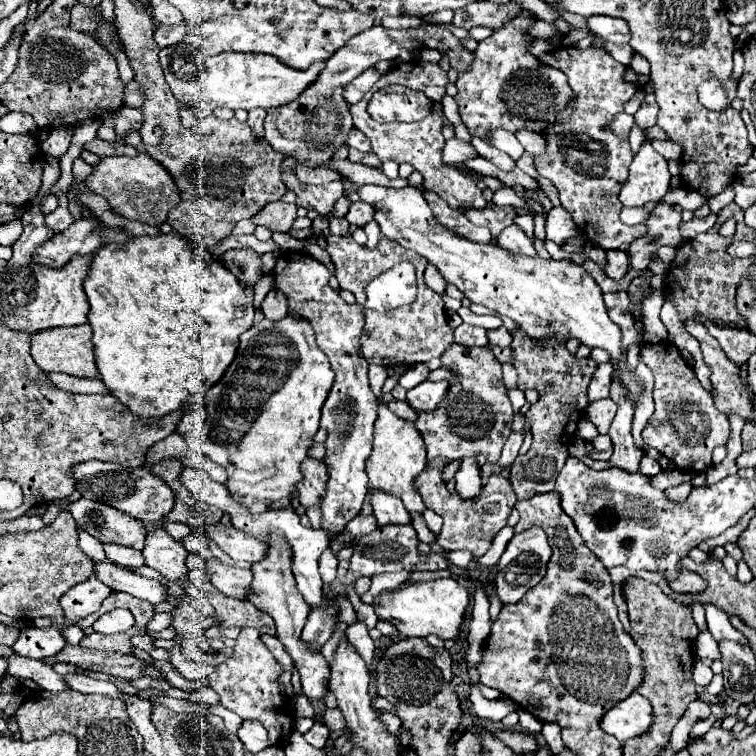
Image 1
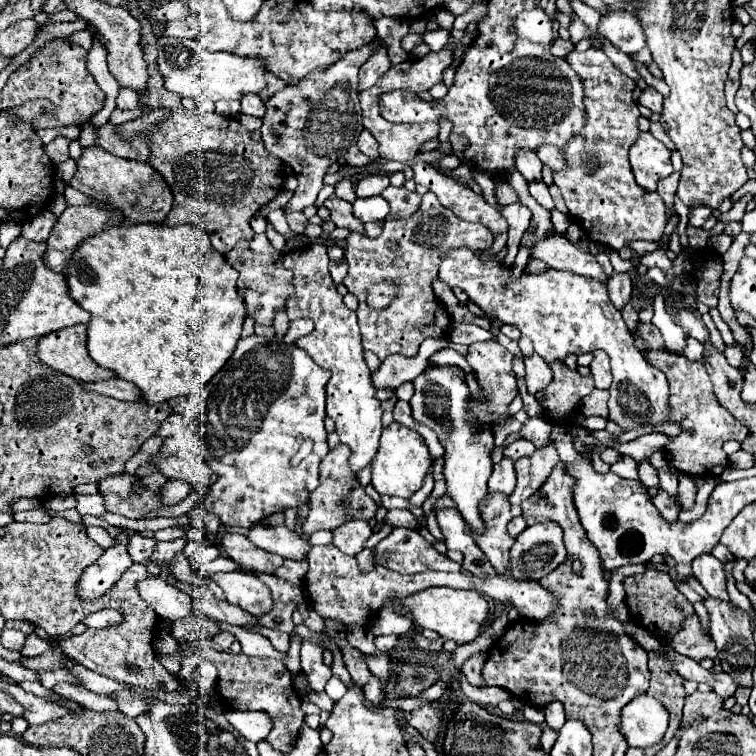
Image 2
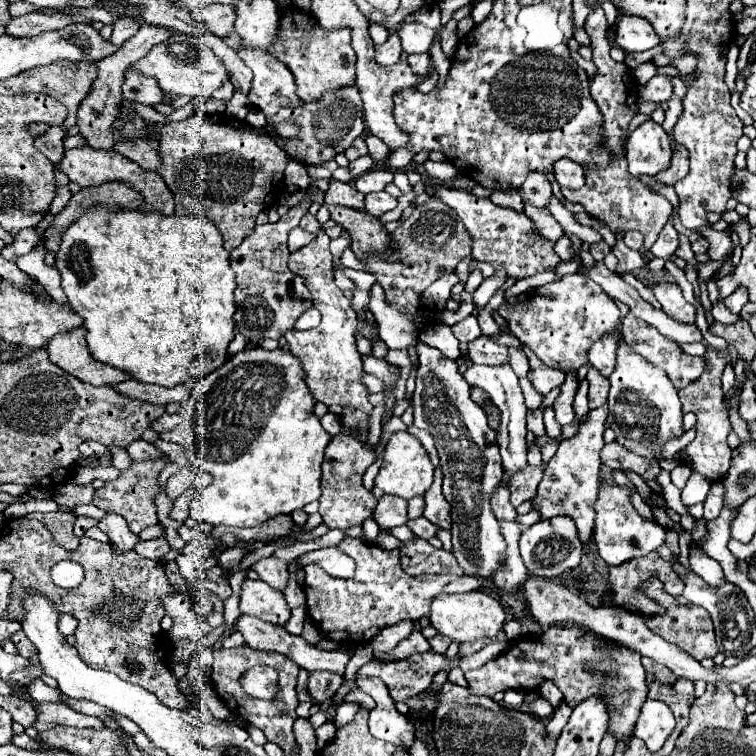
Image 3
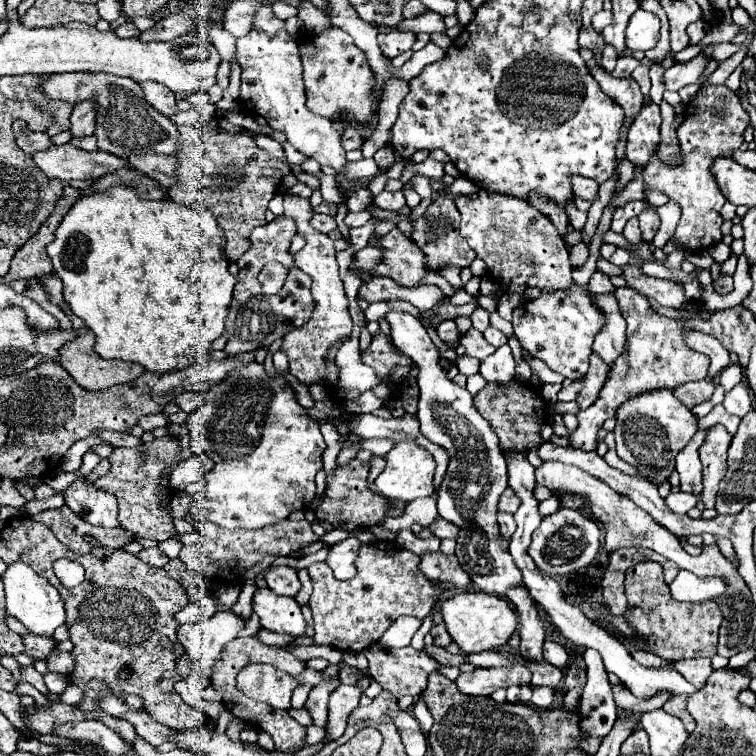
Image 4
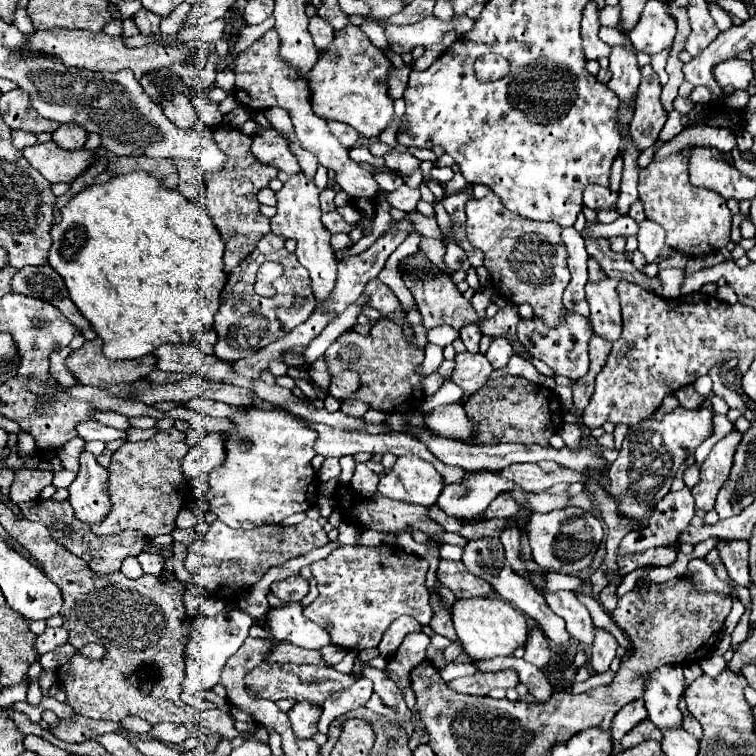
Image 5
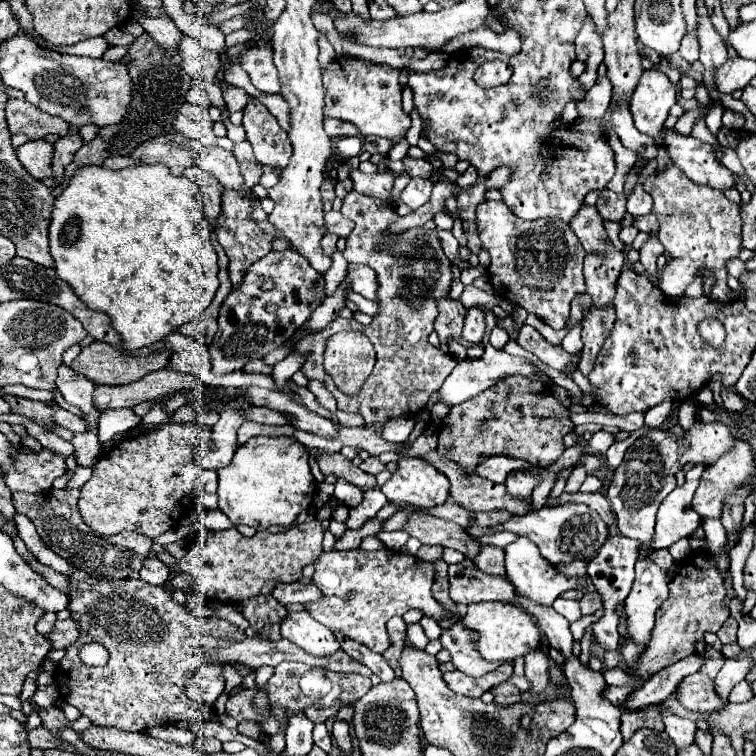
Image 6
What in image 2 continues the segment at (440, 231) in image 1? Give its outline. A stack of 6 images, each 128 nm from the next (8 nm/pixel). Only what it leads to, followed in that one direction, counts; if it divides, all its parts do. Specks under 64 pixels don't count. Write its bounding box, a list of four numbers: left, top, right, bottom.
[382,186,670,430]

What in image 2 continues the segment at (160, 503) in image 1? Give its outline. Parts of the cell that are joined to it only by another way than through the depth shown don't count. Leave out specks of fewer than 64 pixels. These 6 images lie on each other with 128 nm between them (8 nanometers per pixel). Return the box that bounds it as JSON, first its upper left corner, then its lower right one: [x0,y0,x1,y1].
[98,474,190,506]

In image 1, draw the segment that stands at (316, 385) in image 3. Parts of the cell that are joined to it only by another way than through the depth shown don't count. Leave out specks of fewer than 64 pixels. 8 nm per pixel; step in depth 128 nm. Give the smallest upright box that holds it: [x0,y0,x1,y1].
[274,252,378,532]

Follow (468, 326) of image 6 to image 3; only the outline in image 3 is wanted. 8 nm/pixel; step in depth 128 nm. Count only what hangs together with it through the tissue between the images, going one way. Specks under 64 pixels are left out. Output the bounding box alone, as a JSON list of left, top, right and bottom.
[468,336,508,366]

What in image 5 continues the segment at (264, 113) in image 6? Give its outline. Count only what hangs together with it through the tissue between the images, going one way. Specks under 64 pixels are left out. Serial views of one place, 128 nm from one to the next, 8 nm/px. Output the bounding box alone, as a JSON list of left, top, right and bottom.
[252,128,298,176]

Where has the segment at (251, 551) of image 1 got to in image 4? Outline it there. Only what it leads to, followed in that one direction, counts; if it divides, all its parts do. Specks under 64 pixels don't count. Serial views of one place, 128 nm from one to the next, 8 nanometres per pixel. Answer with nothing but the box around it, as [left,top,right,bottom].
[264,566,302,598]

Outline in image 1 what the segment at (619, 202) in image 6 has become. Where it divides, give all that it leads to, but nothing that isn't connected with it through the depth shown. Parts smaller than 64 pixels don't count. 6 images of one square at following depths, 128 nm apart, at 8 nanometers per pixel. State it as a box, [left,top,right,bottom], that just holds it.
[516,132,546,156]

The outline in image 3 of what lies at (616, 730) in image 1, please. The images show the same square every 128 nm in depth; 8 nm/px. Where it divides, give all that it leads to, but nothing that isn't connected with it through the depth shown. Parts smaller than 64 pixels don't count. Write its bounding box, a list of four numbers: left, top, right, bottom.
[634,700,676,750]

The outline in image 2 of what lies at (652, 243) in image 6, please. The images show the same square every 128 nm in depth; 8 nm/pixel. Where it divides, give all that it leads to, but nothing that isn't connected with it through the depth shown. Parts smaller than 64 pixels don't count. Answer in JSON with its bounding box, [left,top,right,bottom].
[554,47,666,250]

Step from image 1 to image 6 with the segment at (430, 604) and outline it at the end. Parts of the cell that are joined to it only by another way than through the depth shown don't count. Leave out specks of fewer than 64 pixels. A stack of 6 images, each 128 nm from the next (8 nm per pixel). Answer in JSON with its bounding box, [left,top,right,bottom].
[462,602,542,662]

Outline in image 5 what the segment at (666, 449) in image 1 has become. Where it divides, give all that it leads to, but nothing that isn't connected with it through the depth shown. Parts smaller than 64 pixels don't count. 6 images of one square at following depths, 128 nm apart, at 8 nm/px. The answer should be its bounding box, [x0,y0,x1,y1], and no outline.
[676,386,742,512]

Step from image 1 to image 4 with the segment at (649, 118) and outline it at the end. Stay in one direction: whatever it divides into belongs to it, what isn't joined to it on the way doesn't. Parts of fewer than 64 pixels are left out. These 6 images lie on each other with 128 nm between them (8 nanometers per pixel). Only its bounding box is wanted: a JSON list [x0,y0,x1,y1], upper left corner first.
[664,54,712,90]

